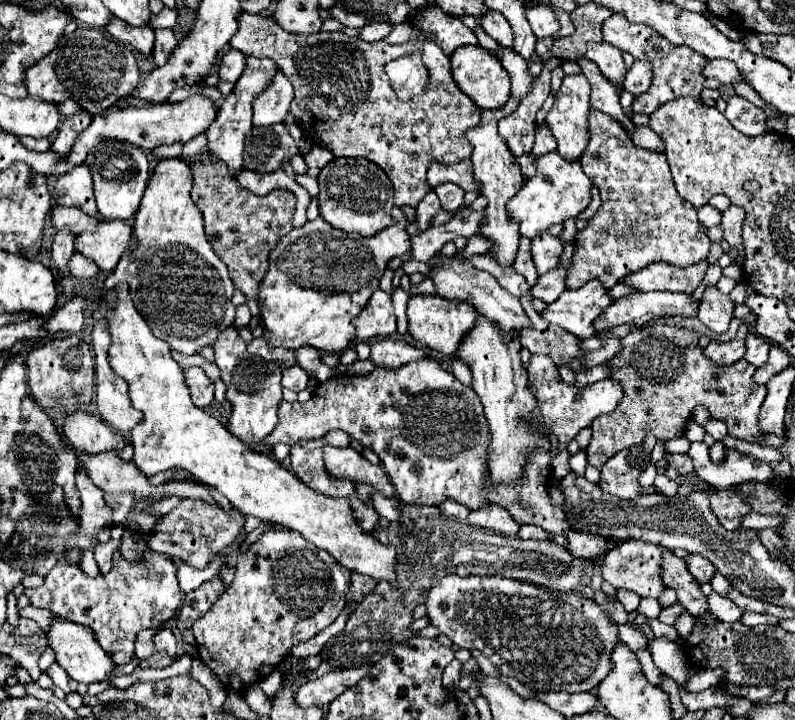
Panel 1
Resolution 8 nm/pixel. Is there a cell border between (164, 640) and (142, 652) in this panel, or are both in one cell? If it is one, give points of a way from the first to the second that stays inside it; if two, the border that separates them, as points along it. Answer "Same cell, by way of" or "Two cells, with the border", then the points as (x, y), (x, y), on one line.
Two cells, with the border (155, 652), (153, 648), (154, 642), (152, 635), (156, 634), (158, 631), (161, 631), (162, 627)

